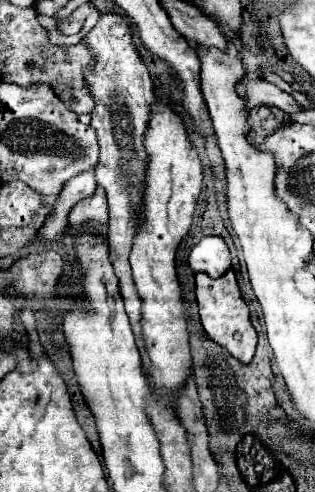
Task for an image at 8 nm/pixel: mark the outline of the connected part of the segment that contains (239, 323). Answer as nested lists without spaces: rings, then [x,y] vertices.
[[[228,270],[224,276],[216,280],[206,276],[204,272],[198,272],[196,274],[196,298],[198,298],[198,308],[200,308],[200,322],[206,334],[210,336],[210,340],[226,348],[242,364],[250,364],[254,350],[256,350],[258,334],[250,322],[250,310],[240,294],[234,272]]]

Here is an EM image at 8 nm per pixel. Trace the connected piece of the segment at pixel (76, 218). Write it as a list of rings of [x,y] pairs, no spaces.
[[[96,186],[96,192],[80,200],[68,214],[68,222],[74,228],[82,224],[106,224],[106,220],[108,220],[108,202],[102,186]]]

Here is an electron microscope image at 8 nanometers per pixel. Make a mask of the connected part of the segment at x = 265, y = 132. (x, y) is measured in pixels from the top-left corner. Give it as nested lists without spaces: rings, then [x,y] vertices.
[[[260,104],[260,106],[256,106],[256,108],[250,110],[248,122],[250,122],[250,128],[252,128],[252,132],[250,132],[250,142],[252,142],[254,146],[262,146],[264,138],[270,136],[270,134],[274,134],[280,126],[288,124],[290,118],[288,118],[288,114],[282,112],[280,108]]]

